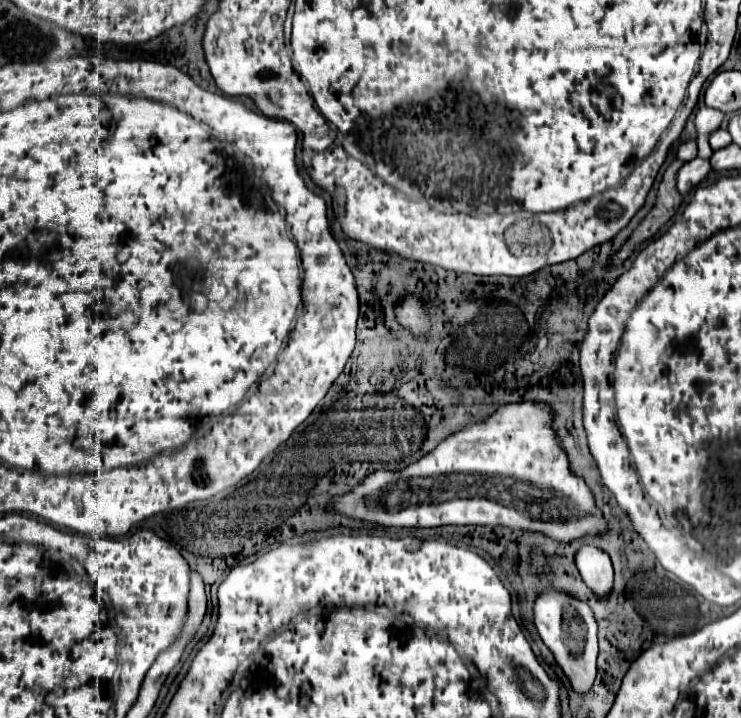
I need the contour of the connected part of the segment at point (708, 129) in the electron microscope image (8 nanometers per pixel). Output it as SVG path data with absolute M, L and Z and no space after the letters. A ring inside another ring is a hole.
M707 106L699 108L695 114L695 132L697 132L697 146L699 146L699 158L709 160L713 150L709 146L709 136L715 132L723 122L723 112L711 110Z

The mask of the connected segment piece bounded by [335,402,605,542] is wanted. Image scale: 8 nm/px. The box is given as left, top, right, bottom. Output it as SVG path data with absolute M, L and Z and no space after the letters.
M537 402L505 404L485 422L471 424L463 432L449 436L431 454L423 456L405 470L377 470L369 474L363 484L335 502L335 510L343 512L345 516L377 522L383 526L431 528L445 524L481 524L539 530L557 542L571 542L581 538L585 532L597 532L605 528L605 520L595 508L591 490L581 478L569 472L567 456L559 448L555 432L551 430L551 410Z

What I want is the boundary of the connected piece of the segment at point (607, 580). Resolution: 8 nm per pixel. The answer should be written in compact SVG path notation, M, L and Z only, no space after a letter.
M581 544L575 554L575 564L583 582L595 592L599 600L605 600L613 586L613 566L609 554L593 544Z

